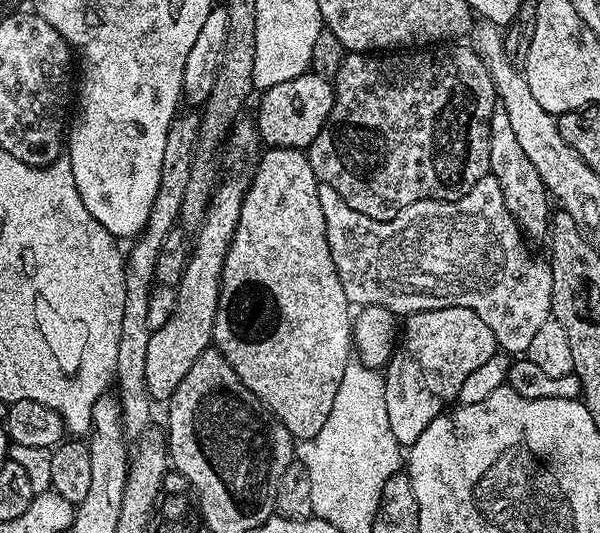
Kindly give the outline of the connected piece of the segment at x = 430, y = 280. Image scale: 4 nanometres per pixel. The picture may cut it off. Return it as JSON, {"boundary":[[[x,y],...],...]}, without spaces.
{"boundary":[[[486,176],[482,180],[478,180],[478,184],[474,184],[474,188],[470,188],[470,192],[466,192],[453,202],[435,202],[434,200],[415,202],[410,204],[410,208],[402,208],[402,212],[398,212],[398,216],[394,216],[385,222],[379,222],[370,216],[362,216],[362,212],[354,212],[354,208],[350,208],[350,204],[346,204],[346,200],[342,200],[342,196],[338,196],[338,192],[334,192],[334,188],[330,188],[330,184],[325,182],[321,182],[318,188],[318,201],[322,204],[322,216],[326,220],[326,240],[330,244],[330,256],[334,262],[334,268],[338,272],[338,280],[342,280],[342,292],[346,292],[349,303],[356,305],[357,302],[357,307],[360,308],[381,306],[391,310],[397,316],[417,314],[423,310],[454,308],[455,306],[470,308],[486,323],[486,328],[490,328],[490,332],[494,332],[497,347],[509,356],[527,355],[530,343],[534,340],[538,328],[542,328],[542,324],[550,321],[552,313],[552,267],[545,259],[543,262],[542,259],[528,254],[527,248],[524,247],[526,239],[520,233],[520,225],[514,220],[510,208],[506,208],[506,200],[502,200],[502,188],[498,188],[496,178]]]}

